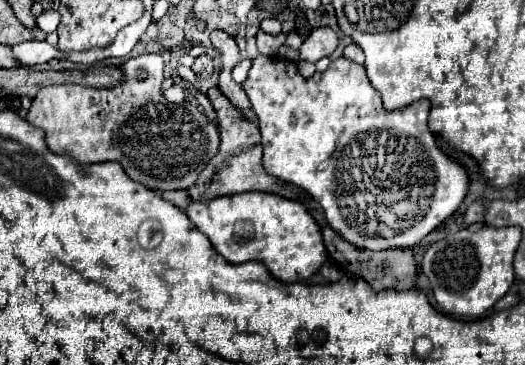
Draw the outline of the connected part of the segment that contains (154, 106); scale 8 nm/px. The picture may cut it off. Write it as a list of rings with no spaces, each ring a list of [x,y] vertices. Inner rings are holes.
[[[158,53],[138,55],[122,65],[126,79],[110,89],[82,87],[82,85],[48,85],[38,91],[32,99],[32,107],[28,109],[26,121],[44,131],[44,141],[52,153],[66,155],[80,165],[92,165],[102,161],[118,161],[130,179],[146,185],[148,189],[174,191],[186,189],[196,181],[200,171],[208,165],[208,161],[218,151],[218,129],[204,111],[194,103],[168,103],[162,97],[162,81],[164,81],[164,61]],[[138,75],[146,75],[140,79]]]

